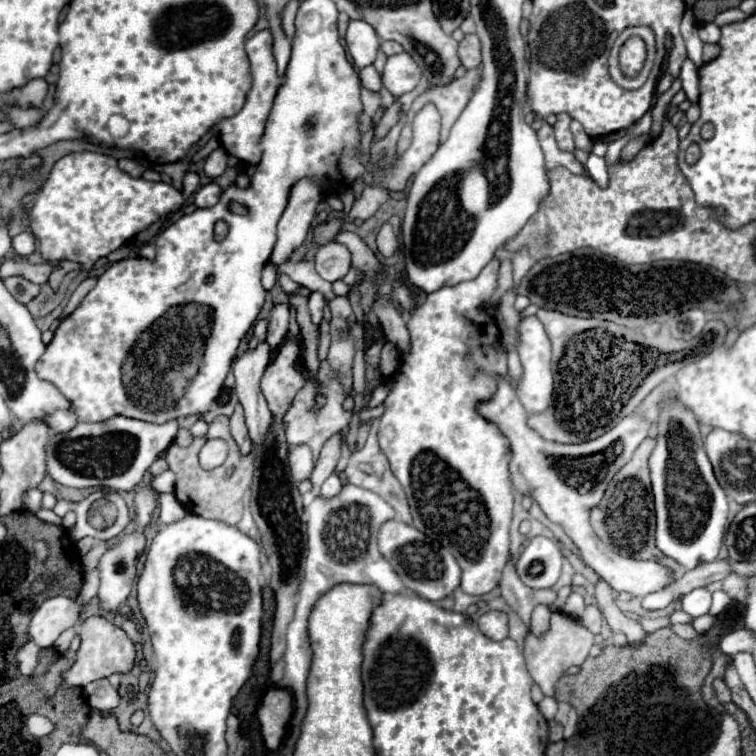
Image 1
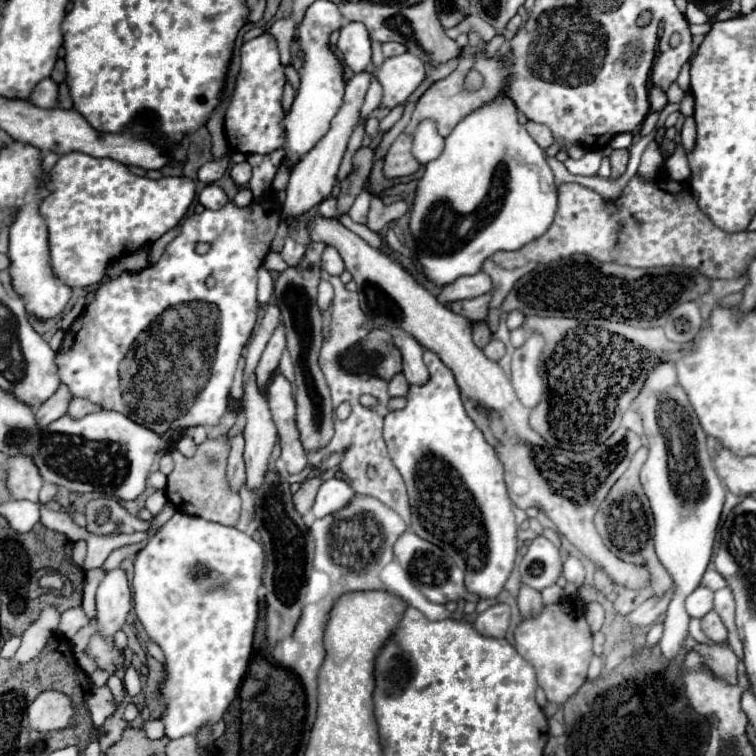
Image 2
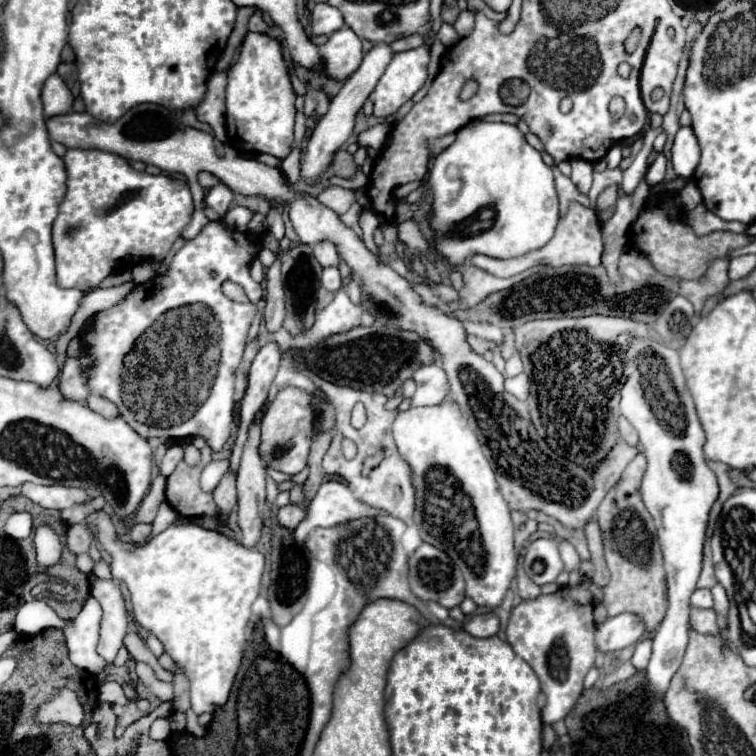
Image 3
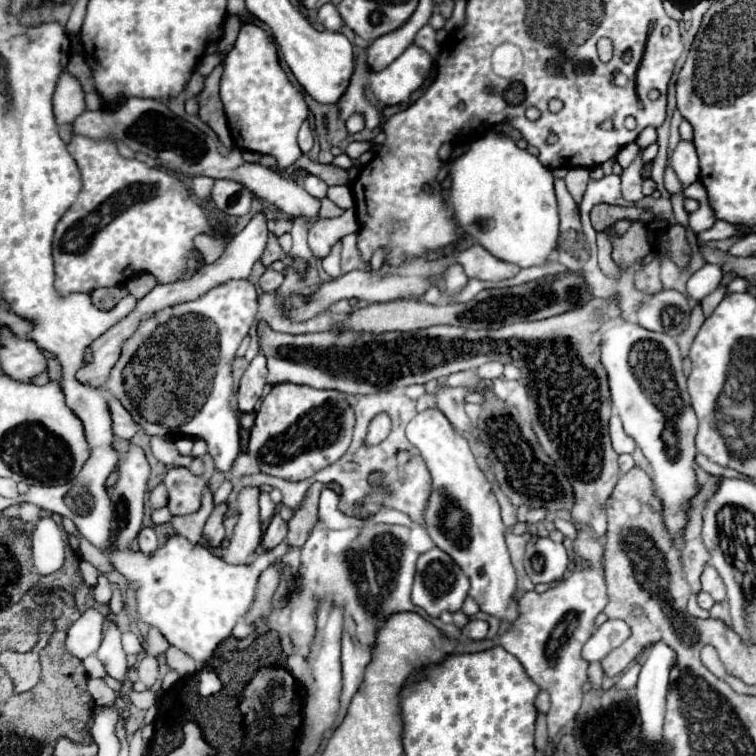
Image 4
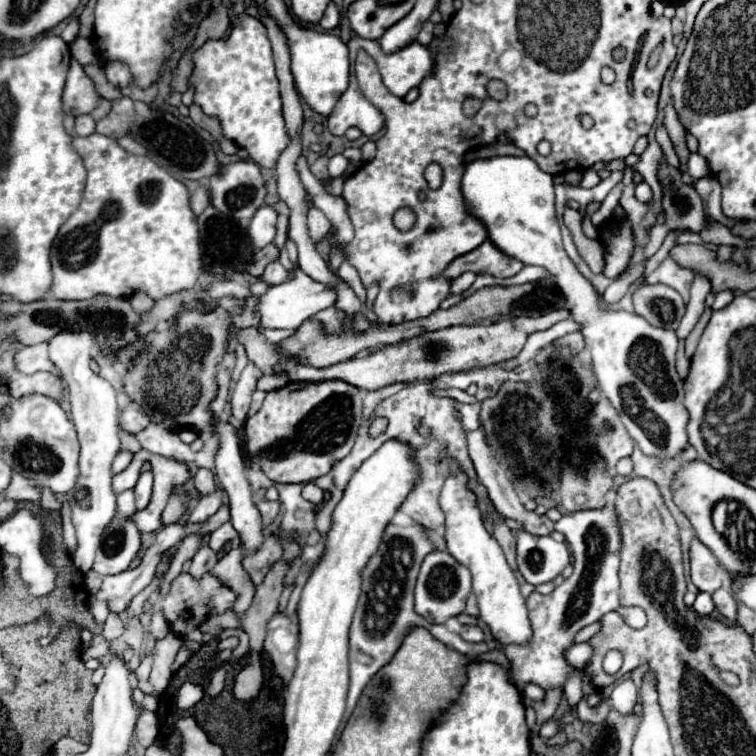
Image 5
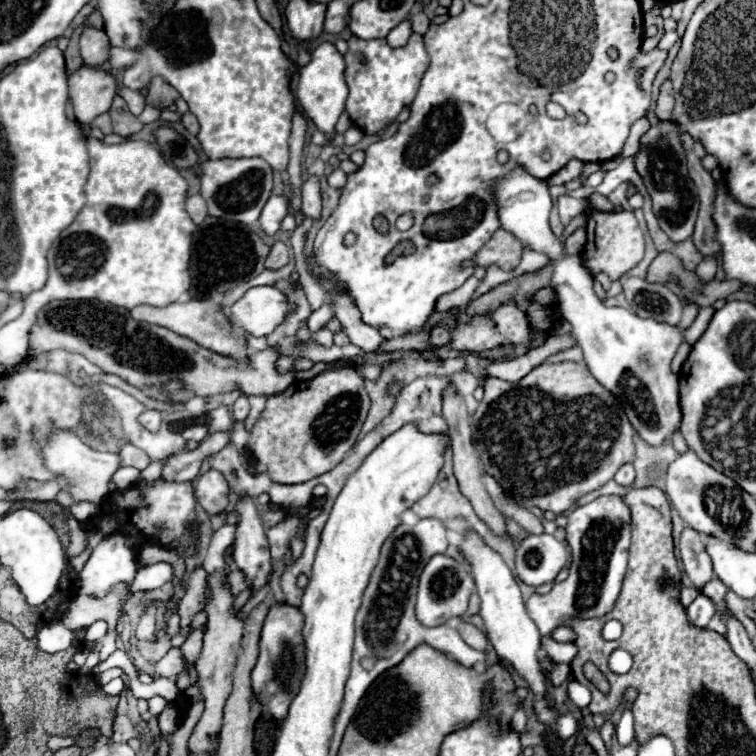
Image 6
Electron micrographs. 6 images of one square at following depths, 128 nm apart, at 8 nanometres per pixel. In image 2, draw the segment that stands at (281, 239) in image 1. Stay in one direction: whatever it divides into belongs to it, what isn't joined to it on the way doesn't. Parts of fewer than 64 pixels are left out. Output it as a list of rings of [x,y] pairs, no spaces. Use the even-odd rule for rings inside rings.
[[[368,70],[360,72],[360,74],[354,74],[354,78],[348,80],[344,104],[340,108],[340,112],[334,116],[328,134],[316,144],[316,148],[312,148],[312,152],[308,152],[294,166],[294,170],[290,174],[290,180],[288,180],[288,186],[286,186],[286,200],[284,200],[284,206],[282,206],[282,218],[284,220],[296,220],[296,218],[300,218],[310,208],[318,206],[322,200],[326,200],[330,196],[332,186],[336,182],[338,166],[342,162],[342,156],[344,156],[344,150],[346,150],[346,144],[348,144],[348,138],[350,138],[350,134],[352,134],[352,130],[354,130],[354,126],[358,122],[360,106],[364,104],[364,96],[366,96],[368,84],[370,84],[370,72]]]

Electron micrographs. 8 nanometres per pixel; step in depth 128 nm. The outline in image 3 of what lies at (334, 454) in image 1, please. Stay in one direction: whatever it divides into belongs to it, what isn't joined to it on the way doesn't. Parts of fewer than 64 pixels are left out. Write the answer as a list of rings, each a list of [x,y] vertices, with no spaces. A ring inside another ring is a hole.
[[[288,504],[278,510],[278,516],[280,516],[280,524],[284,524],[286,528],[296,528],[306,516],[306,510],[302,504]]]

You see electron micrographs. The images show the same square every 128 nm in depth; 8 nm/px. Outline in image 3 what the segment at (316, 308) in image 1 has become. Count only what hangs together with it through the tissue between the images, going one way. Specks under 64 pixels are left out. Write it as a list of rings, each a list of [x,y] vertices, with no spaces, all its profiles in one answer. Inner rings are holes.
[[[326,268],[326,270],[322,272],[322,278],[320,278],[320,282],[322,282],[322,286],[324,286],[326,290],[330,290],[330,292],[336,292],[336,290],[342,286],[342,278],[340,278],[340,272],[338,272],[338,268]]]

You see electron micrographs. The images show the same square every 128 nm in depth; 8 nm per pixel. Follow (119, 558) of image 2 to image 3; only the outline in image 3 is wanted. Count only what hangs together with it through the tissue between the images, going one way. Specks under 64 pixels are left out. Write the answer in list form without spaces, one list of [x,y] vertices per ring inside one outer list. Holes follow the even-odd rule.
[[[168,502],[160,504],[158,514],[156,514],[154,522],[152,522],[152,534],[150,538],[152,538],[152,536],[158,536],[162,530],[166,530],[172,522],[176,522],[176,518],[178,518],[178,512],[174,512]]]

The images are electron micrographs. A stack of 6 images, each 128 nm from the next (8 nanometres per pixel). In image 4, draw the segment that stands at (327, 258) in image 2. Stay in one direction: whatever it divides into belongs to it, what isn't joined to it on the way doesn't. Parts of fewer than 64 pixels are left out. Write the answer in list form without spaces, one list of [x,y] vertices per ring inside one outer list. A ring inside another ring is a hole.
[[[346,210],[340,218],[320,218],[308,230],[308,244],[316,258],[326,258],[332,246],[346,234],[358,232],[360,224],[356,218],[356,210]]]

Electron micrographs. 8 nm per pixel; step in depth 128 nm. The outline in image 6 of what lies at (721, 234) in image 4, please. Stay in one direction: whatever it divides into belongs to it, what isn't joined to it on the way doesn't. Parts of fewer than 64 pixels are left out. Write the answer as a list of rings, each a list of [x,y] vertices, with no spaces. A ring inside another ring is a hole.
[[[660,122],[652,126],[640,140],[640,152],[636,154],[636,170],[644,178],[644,184],[654,202],[654,214],[658,218],[660,228],[674,240],[682,242],[692,236],[694,222],[698,216],[698,190],[688,176],[686,170],[686,152],[682,146],[682,138],[678,134],[678,124]],[[664,184],[662,192],[654,192],[654,186]]]

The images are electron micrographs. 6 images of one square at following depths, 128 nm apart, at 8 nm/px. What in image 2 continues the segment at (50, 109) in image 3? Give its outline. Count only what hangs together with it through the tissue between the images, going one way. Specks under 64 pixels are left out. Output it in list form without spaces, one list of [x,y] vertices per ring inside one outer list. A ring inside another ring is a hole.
[[[46,78],[36,84],[36,88],[30,94],[30,102],[40,106],[40,108],[52,108],[56,106],[58,98],[58,84],[52,78]]]

